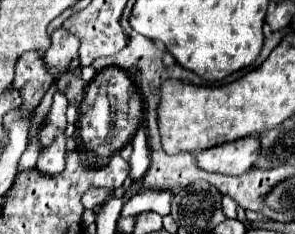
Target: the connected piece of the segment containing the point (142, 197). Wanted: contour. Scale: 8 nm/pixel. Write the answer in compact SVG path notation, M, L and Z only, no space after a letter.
M144 189L124 203L122 217L140 215L146 211L156 211L160 215L168 215L170 213L170 199L172 199L172 193L164 193L164 189L156 189L156 191Z

